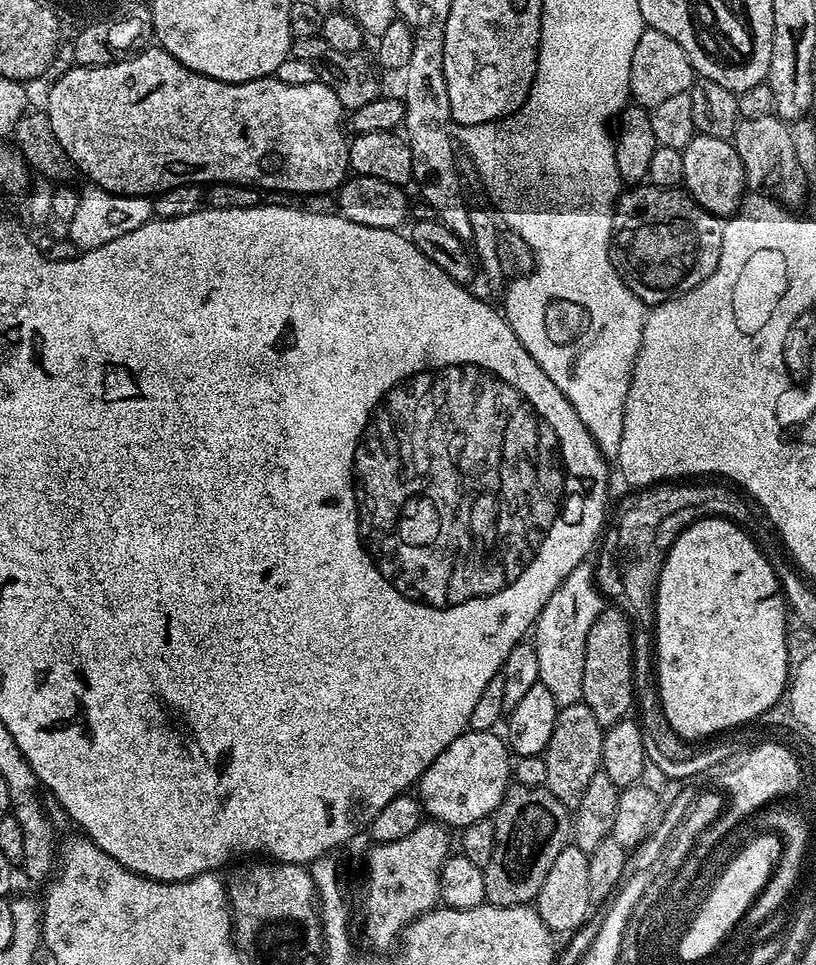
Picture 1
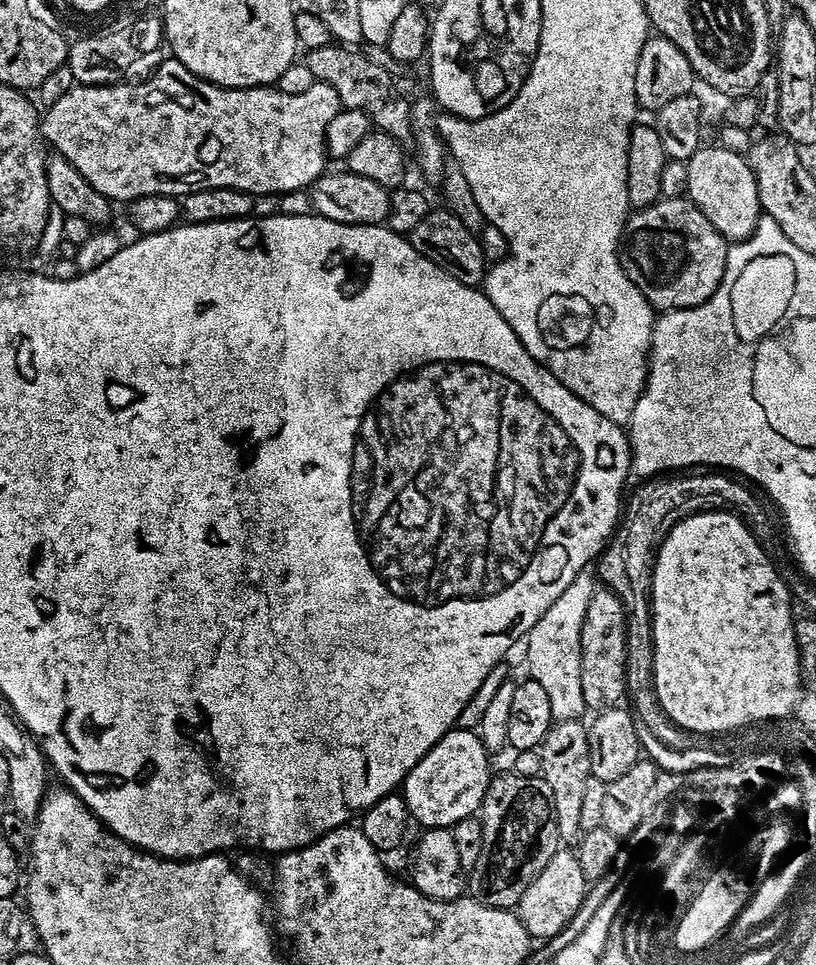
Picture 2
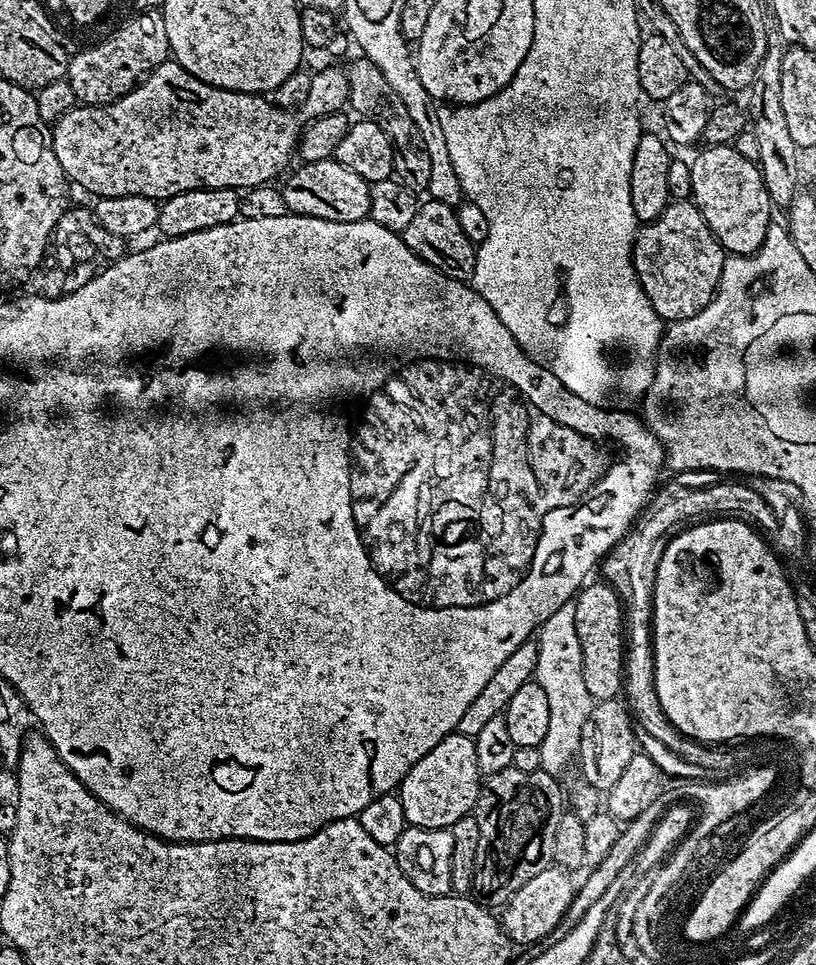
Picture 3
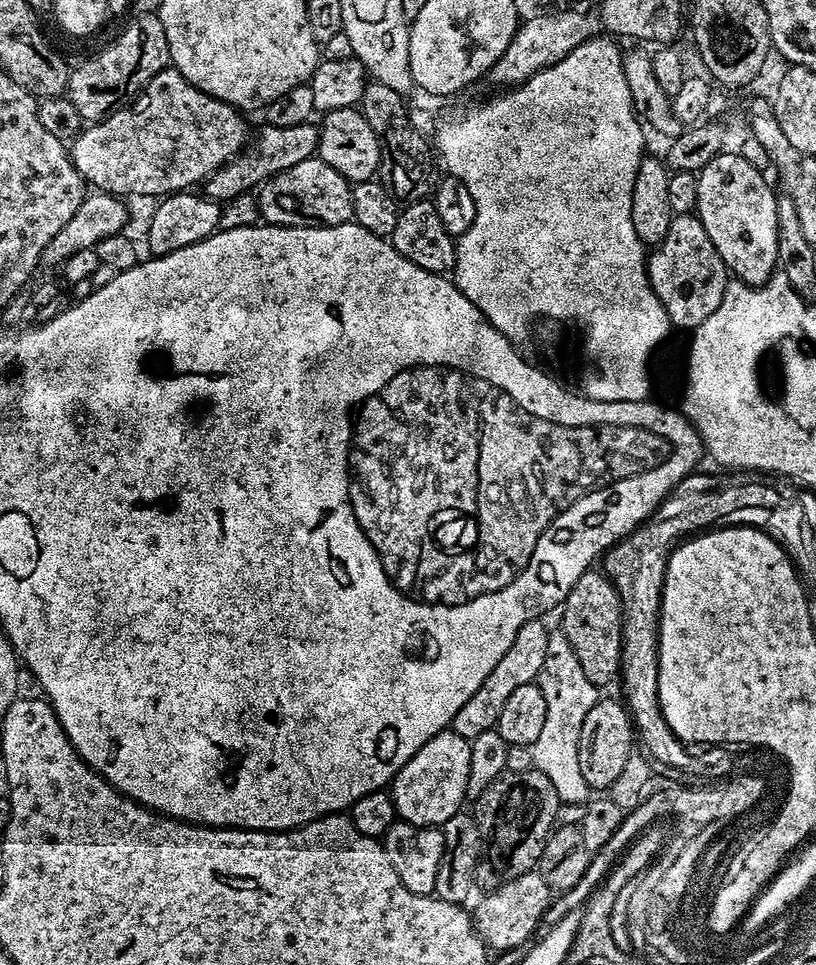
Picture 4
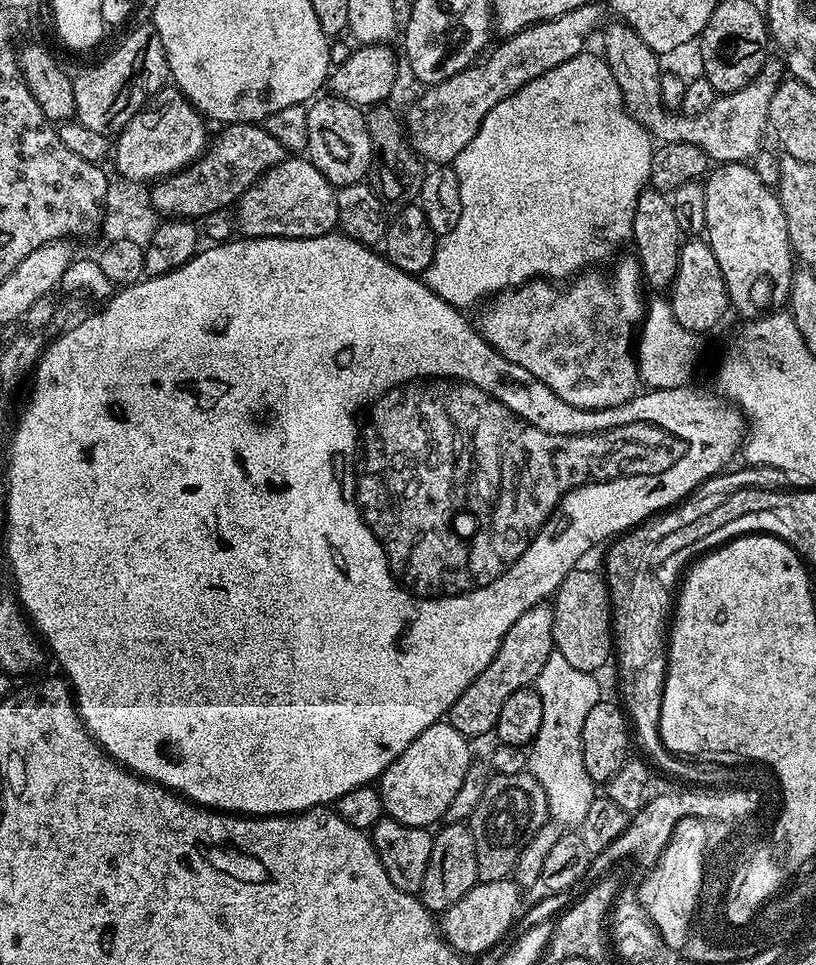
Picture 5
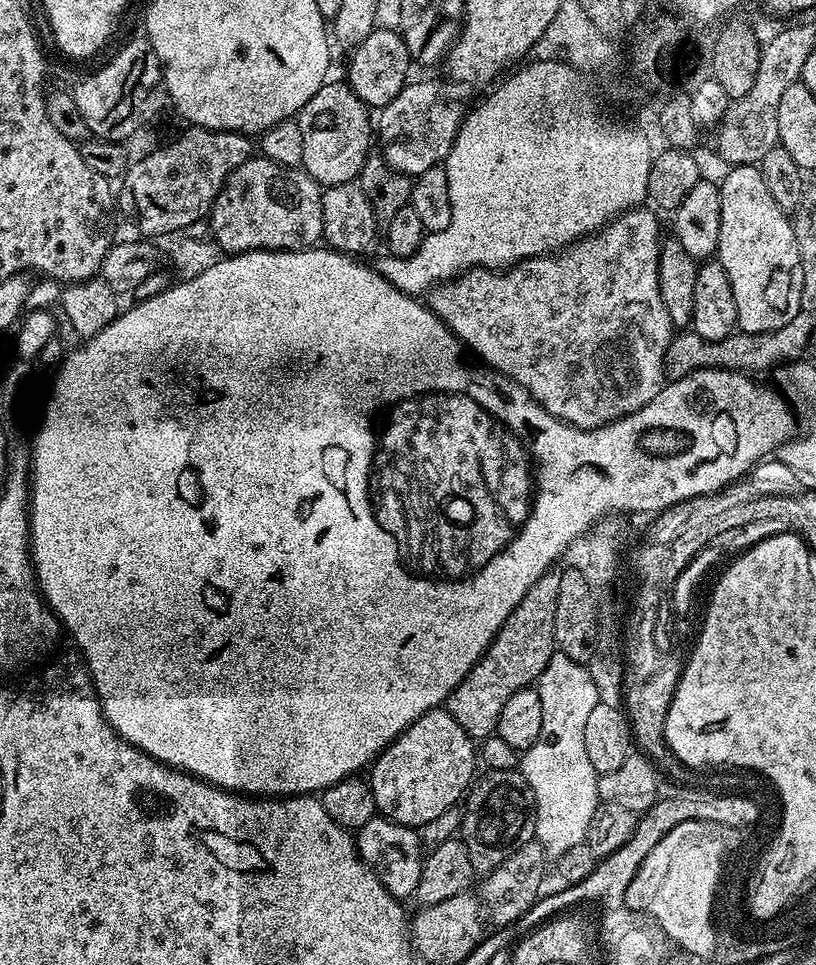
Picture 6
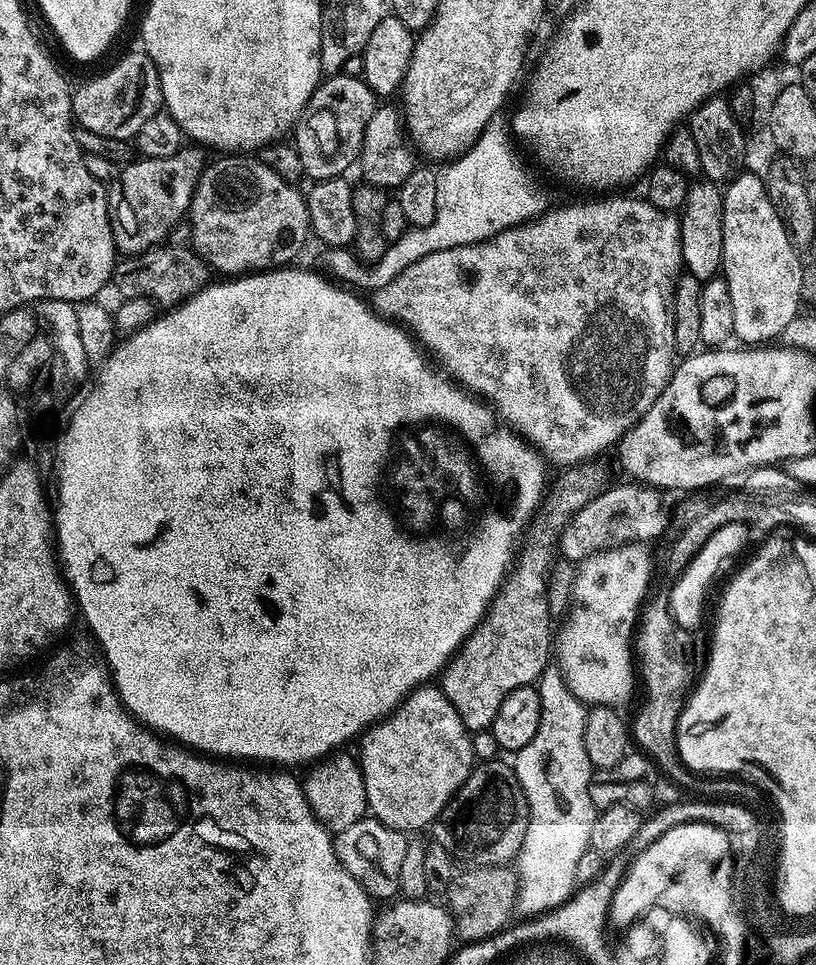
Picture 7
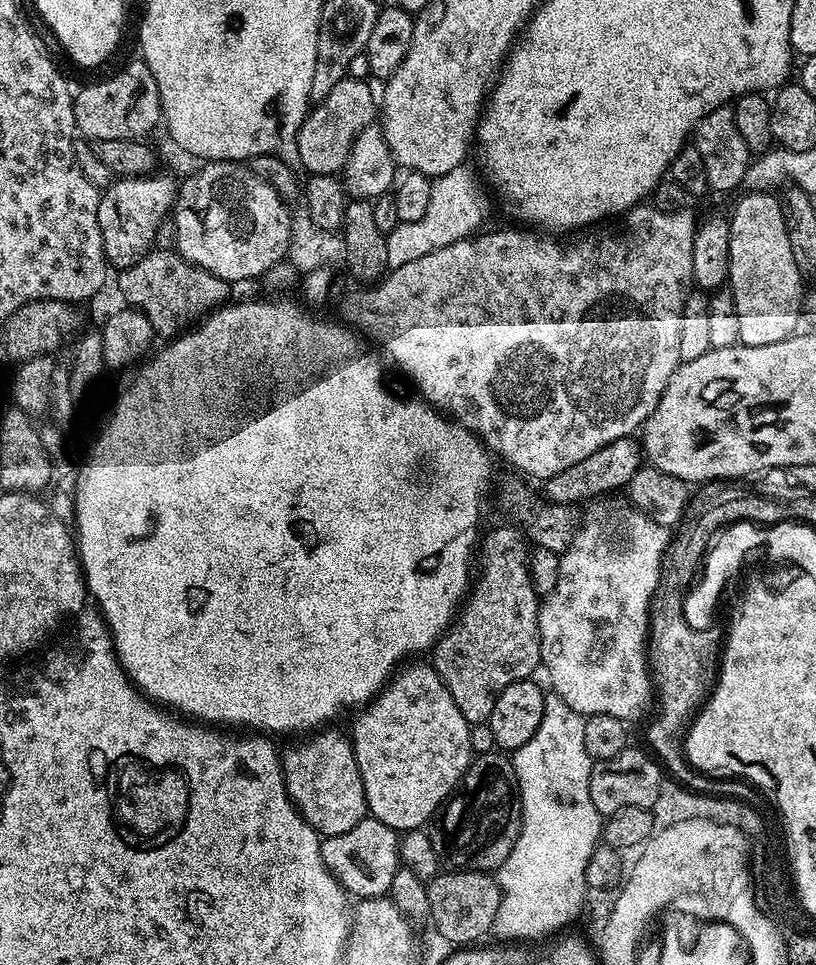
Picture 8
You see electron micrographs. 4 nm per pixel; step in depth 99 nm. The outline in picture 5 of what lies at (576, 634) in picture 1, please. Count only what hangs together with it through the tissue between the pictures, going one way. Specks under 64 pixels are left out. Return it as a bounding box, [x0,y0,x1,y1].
[528,650,602,826]

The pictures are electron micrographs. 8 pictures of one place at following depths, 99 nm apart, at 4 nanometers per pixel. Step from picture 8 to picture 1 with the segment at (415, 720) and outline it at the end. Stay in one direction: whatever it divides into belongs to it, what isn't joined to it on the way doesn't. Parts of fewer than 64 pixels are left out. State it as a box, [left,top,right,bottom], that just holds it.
[418,730,513,830]

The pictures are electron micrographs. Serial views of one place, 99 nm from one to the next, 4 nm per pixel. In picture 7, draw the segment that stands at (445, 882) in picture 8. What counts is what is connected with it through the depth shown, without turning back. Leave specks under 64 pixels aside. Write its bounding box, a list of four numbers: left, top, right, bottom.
[446,864,521,942]

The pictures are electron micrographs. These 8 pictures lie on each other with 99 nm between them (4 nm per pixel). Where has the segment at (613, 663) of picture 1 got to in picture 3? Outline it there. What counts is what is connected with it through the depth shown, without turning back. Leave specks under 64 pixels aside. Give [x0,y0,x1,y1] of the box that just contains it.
[574,583,626,701]

